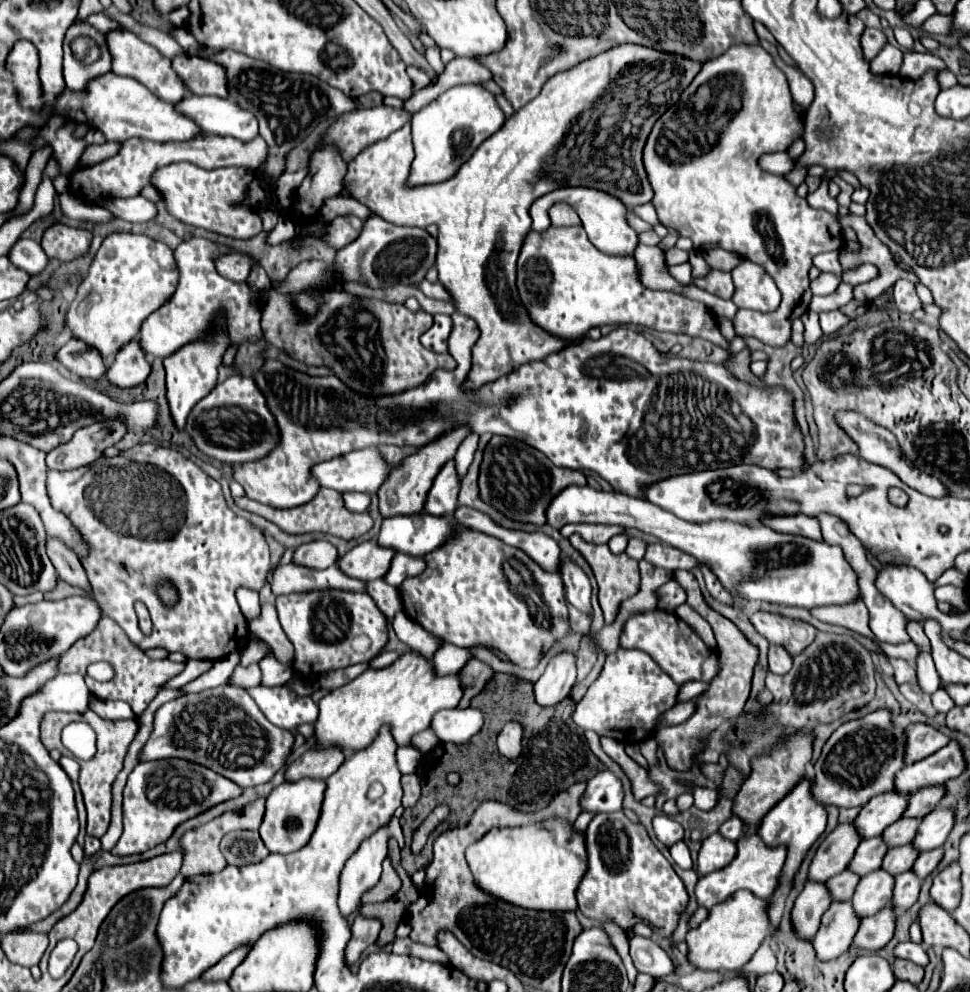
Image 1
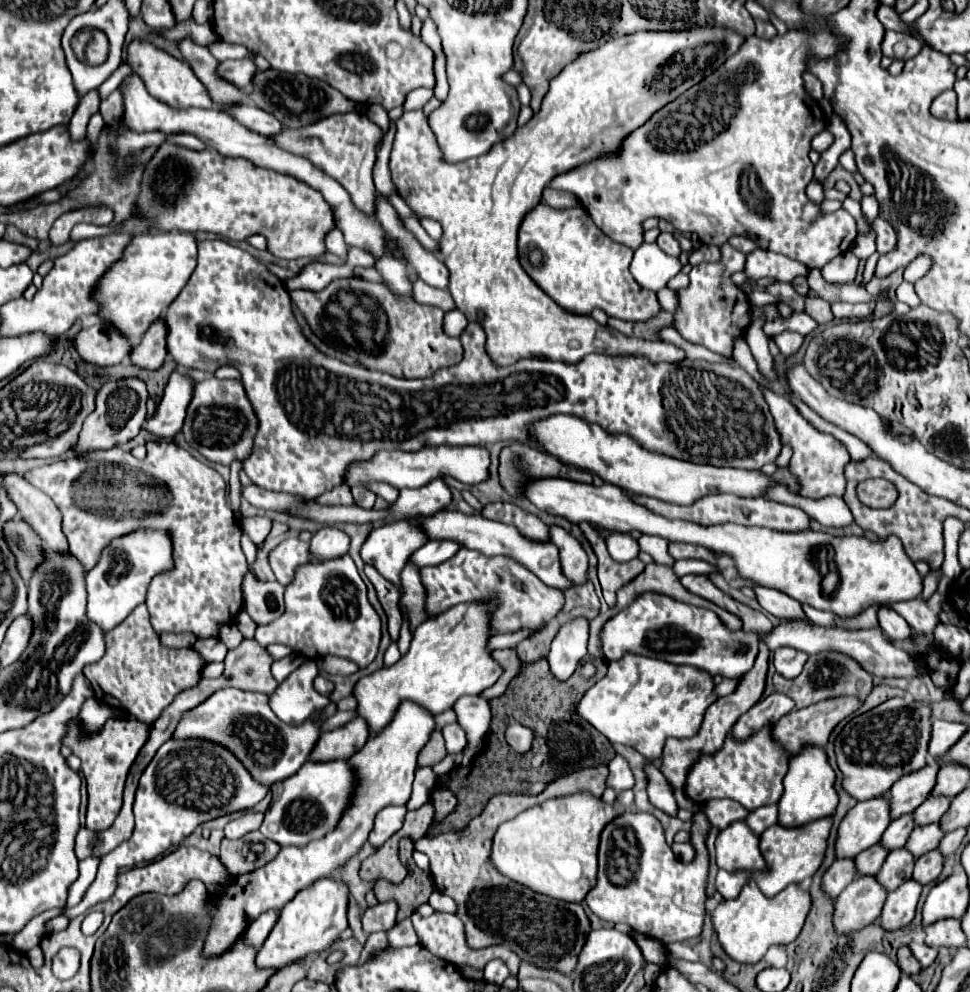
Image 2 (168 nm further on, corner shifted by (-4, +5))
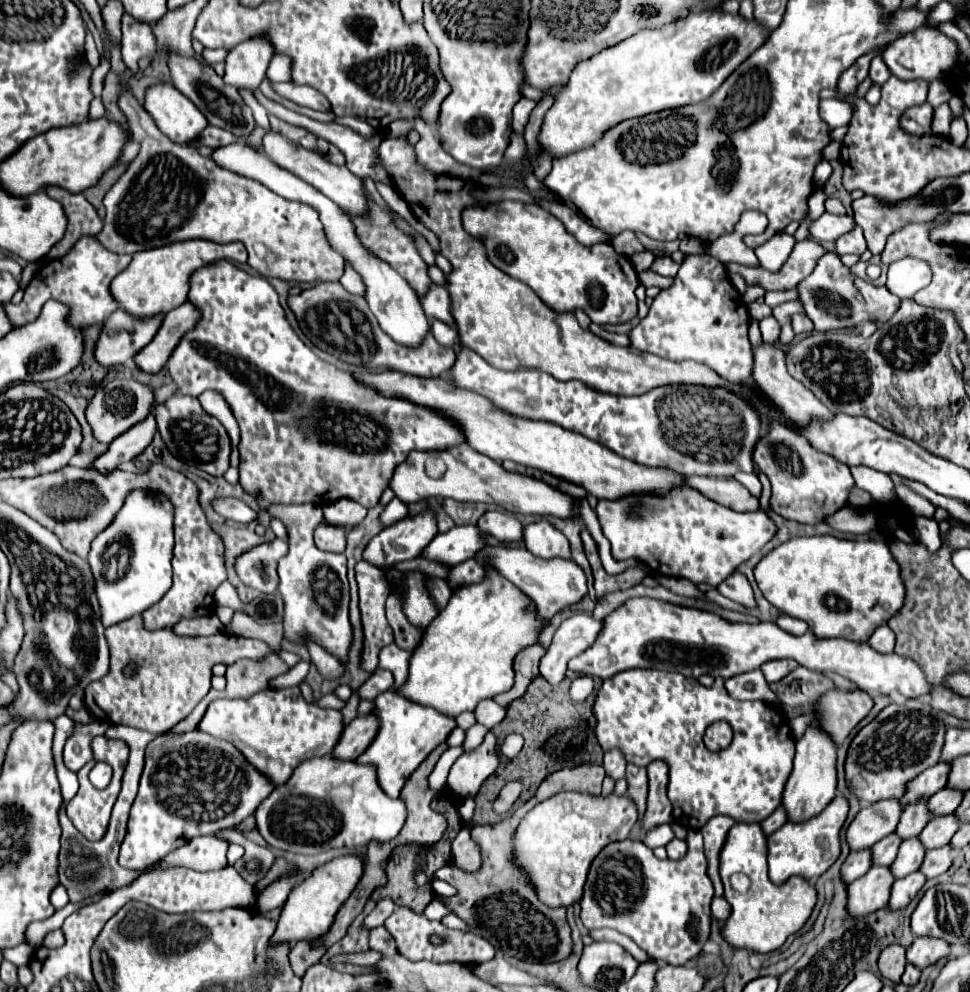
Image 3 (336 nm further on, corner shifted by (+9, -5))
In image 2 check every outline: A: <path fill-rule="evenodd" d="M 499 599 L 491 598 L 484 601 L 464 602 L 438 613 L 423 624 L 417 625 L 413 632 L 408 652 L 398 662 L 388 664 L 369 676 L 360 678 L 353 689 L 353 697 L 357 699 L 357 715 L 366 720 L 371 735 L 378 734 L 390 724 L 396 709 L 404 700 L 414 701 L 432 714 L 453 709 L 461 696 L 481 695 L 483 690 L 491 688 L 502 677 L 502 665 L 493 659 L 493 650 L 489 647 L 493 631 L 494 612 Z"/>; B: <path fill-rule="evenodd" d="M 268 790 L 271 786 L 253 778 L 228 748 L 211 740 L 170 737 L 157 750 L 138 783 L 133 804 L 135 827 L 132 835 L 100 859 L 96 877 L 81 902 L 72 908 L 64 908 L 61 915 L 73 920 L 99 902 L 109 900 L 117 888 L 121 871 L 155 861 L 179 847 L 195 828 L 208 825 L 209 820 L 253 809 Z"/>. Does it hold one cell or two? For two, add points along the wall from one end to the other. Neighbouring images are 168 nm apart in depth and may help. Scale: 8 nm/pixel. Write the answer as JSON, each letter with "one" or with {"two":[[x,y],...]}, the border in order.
{"A":"one","B":"one"}

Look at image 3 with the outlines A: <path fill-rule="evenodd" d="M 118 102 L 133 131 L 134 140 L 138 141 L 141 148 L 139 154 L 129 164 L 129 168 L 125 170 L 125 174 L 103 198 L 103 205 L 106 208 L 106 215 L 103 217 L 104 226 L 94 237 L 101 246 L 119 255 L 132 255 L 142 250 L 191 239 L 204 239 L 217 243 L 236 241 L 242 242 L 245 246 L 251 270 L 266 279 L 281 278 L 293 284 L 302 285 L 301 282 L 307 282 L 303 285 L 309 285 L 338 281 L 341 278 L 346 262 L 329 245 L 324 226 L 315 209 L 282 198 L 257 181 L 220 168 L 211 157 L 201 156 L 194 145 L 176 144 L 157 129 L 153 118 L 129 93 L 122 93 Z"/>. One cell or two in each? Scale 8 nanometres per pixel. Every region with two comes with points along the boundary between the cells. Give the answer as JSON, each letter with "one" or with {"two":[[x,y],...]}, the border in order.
{"A":"one"}

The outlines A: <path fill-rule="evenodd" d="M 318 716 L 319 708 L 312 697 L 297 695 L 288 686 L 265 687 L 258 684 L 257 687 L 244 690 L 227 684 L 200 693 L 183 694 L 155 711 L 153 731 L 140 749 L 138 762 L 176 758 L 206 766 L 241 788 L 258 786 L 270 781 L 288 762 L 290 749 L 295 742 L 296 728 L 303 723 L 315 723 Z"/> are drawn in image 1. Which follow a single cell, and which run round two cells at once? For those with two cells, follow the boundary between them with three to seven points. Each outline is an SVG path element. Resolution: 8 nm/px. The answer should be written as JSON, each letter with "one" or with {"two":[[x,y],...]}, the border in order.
{"A":{"two":[[247,690],[259,710],[271,722],[293,733]]}}

